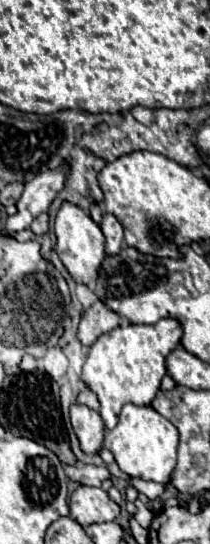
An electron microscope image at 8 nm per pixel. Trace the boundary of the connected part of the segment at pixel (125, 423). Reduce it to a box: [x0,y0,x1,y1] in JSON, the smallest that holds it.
[105,403,179,483]

